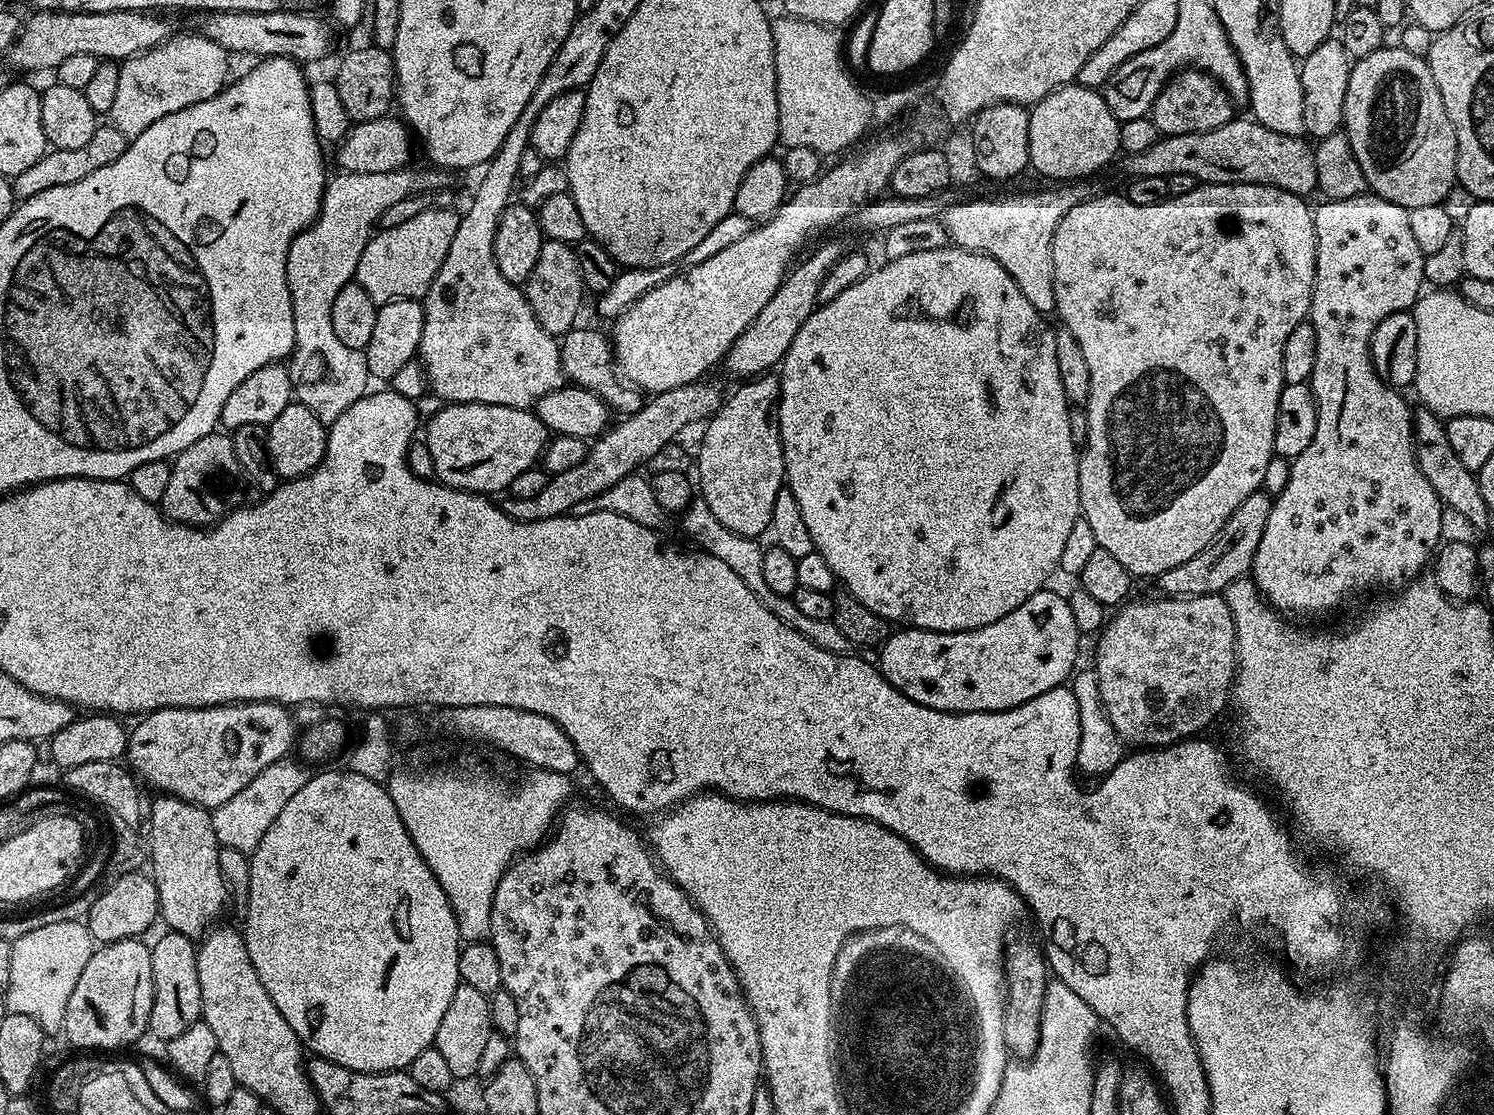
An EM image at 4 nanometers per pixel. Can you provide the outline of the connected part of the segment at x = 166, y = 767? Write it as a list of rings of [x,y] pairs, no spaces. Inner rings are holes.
[[[270,702],[150,712],[129,731],[126,764],[143,783],[153,784],[161,793],[211,810],[230,802],[266,766],[293,751],[298,728],[296,732],[296,720],[288,712],[285,705]]]

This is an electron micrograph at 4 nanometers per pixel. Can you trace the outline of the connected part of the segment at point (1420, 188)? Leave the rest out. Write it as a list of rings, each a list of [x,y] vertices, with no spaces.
[[[1385,46],[1353,63],[1350,86],[1346,86],[1342,131],[1354,150],[1354,158],[1358,158],[1358,166],[1362,166],[1369,189],[1383,200],[1407,209],[1434,206],[1441,203],[1457,183],[1456,131],[1446,114],[1427,59],[1410,54],[1410,50]]]

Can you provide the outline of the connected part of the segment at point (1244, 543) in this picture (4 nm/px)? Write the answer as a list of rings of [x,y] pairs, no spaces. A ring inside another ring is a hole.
[[[1263,490],[1250,494],[1250,498],[1230,514],[1211,546],[1194,554],[1190,562],[1182,562],[1182,566],[1174,566],[1174,570],[1166,570],[1158,577],[1159,591],[1165,596],[1214,596],[1228,589],[1230,582],[1247,577],[1258,542],[1262,542],[1262,534],[1266,534],[1272,502],[1273,497]]]

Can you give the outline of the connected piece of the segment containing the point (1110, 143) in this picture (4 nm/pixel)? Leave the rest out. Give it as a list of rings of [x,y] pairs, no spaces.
[[[1077,82],[1055,88],[1028,113],[1030,118],[1031,171],[1048,176],[1052,182],[1080,182],[1092,178],[1120,152],[1121,121],[1110,110],[1103,95],[1095,88]]]

